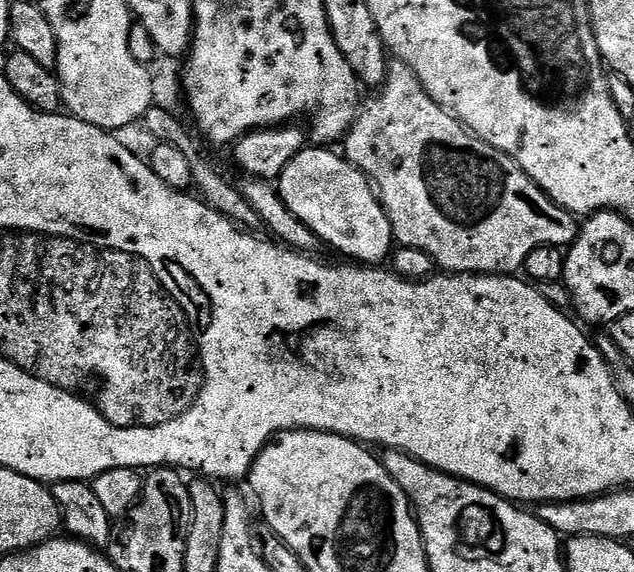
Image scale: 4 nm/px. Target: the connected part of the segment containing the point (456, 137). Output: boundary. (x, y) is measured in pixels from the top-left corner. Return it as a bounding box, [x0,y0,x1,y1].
[344,59,580,275]

